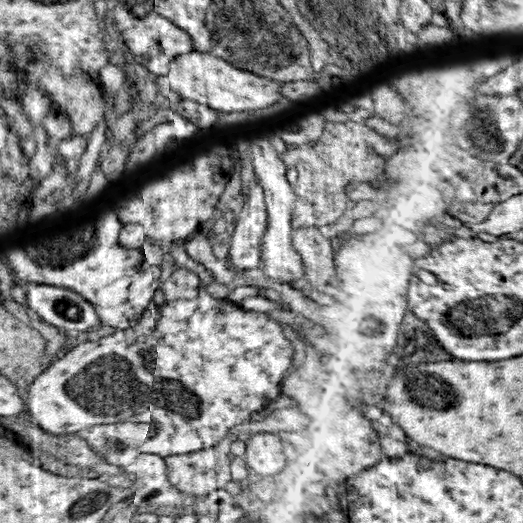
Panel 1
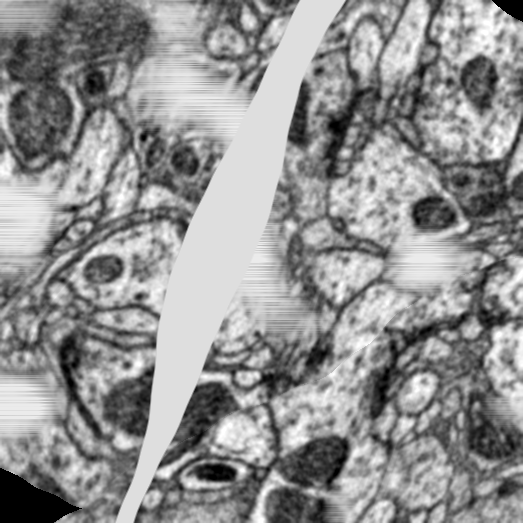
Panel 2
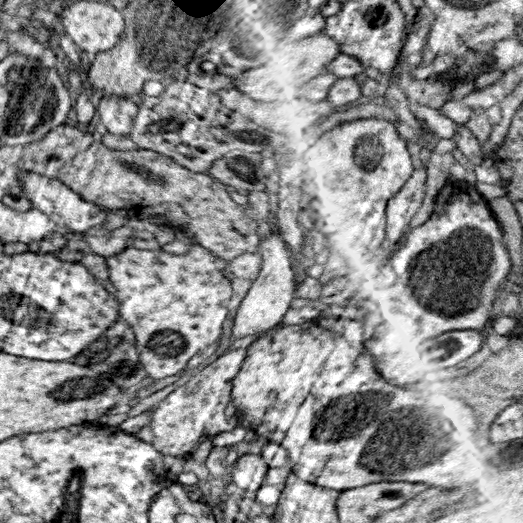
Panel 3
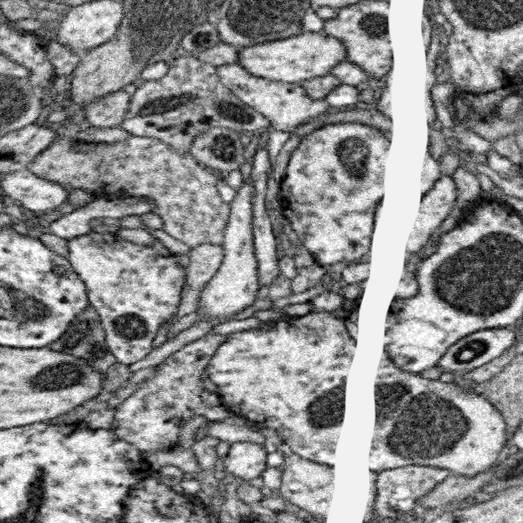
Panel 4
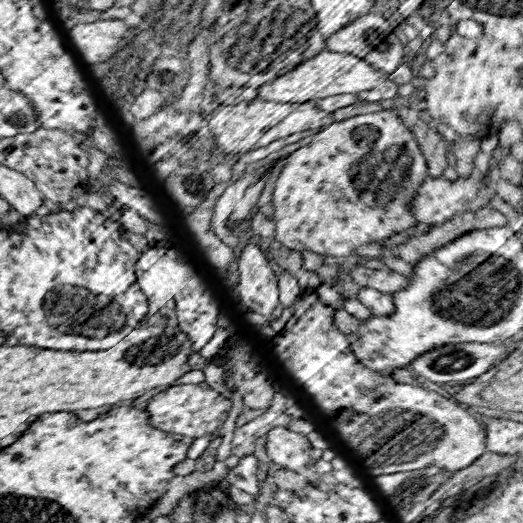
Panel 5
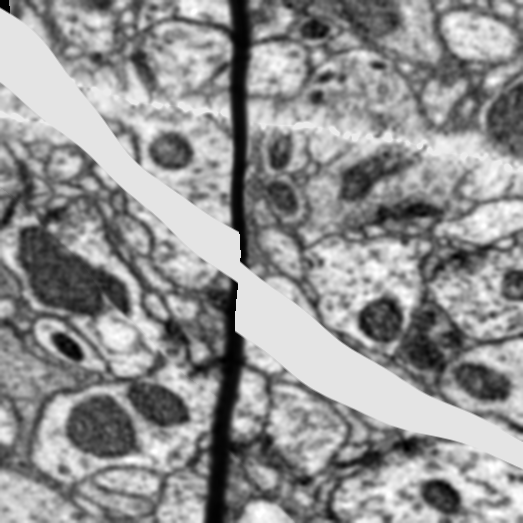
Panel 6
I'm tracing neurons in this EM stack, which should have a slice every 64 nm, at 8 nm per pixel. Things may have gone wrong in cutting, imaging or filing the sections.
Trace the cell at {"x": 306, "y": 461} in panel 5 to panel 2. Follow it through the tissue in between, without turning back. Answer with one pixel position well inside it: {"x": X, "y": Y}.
{"x": 415, "y": 392}

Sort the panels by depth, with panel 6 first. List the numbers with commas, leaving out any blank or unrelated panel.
6, 2, 3, 4, 1, 5

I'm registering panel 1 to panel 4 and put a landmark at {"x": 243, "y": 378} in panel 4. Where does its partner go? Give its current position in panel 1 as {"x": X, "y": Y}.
{"x": 264, "y": 361}

